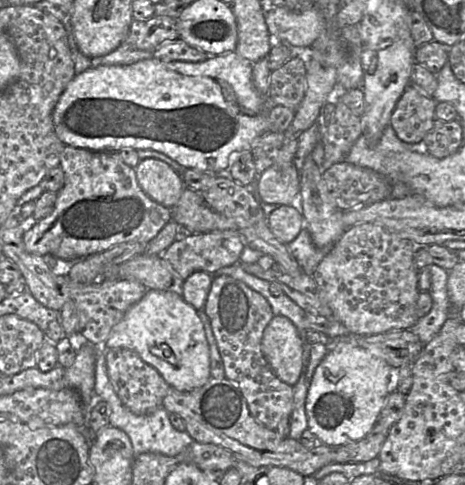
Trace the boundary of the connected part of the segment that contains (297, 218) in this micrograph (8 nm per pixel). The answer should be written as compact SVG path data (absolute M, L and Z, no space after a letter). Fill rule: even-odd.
M282 205L268 216L268 225L273 234L287 245L303 230L304 218L292 205Z

